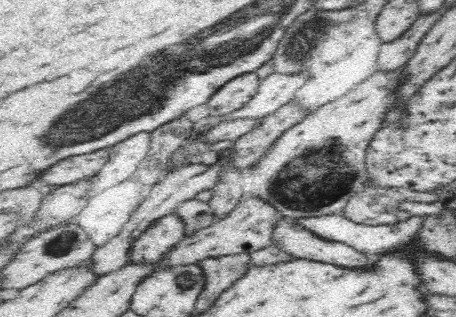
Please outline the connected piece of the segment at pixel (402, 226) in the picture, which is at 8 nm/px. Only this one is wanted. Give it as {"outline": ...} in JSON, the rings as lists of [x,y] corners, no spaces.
{"outline":[[[336,213],[317,218],[301,218],[297,219],[297,221],[301,221],[307,229],[315,231],[317,235],[325,239],[345,243],[365,255],[373,256],[404,247],[416,233],[422,221],[422,217],[403,216],[401,219],[396,220],[393,225],[379,226],[356,224],[347,218],[341,218]]]}

